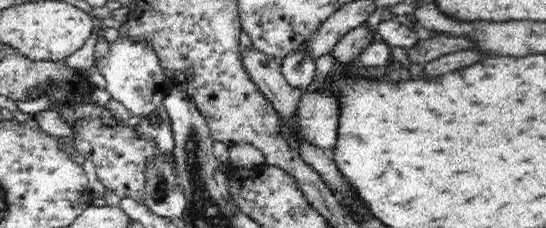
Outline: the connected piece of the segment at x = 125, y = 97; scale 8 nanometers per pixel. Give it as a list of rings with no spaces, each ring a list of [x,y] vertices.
[[[119,37],[109,43],[109,52],[97,63],[101,75],[106,77],[106,90],[111,99],[119,101],[133,115],[147,115],[154,112],[165,99],[165,81],[167,76],[160,67],[156,53],[147,43],[132,43],[131,40]]]

